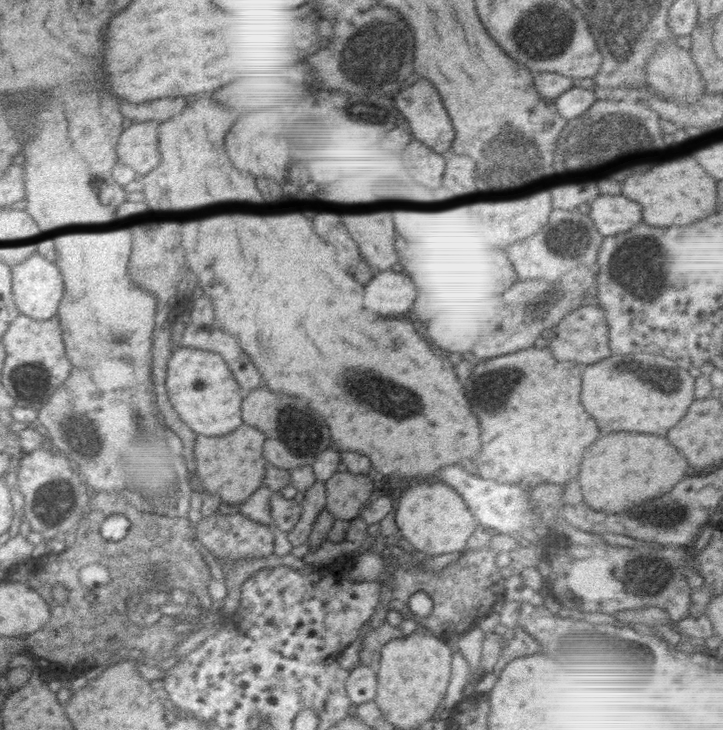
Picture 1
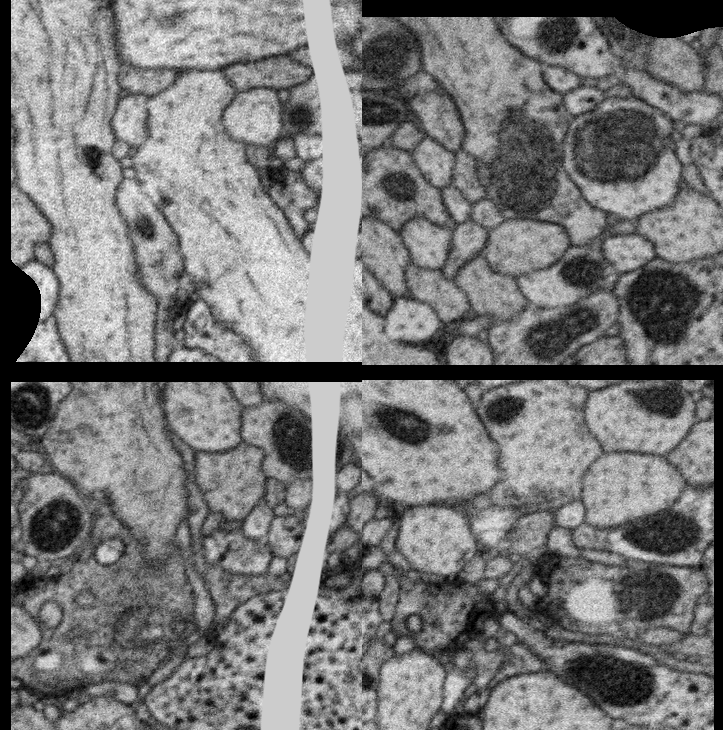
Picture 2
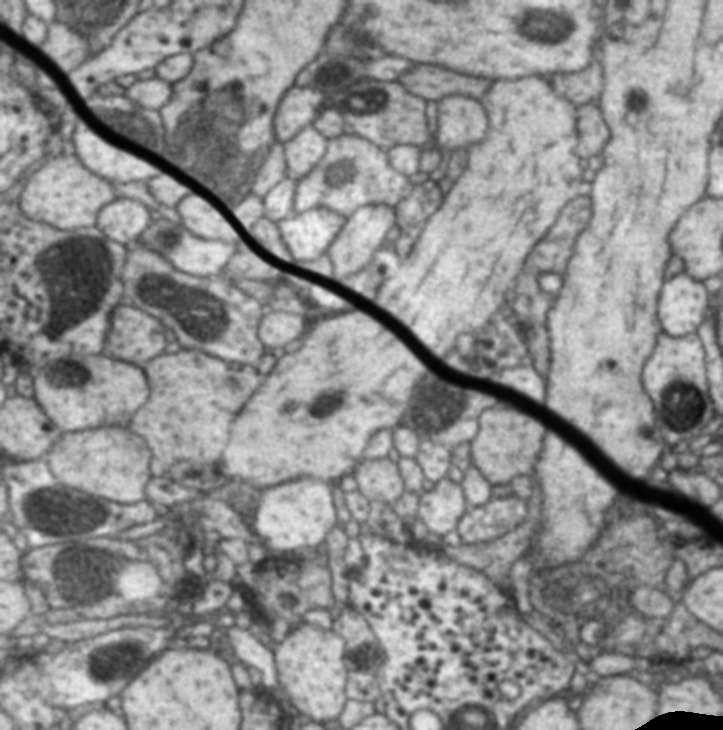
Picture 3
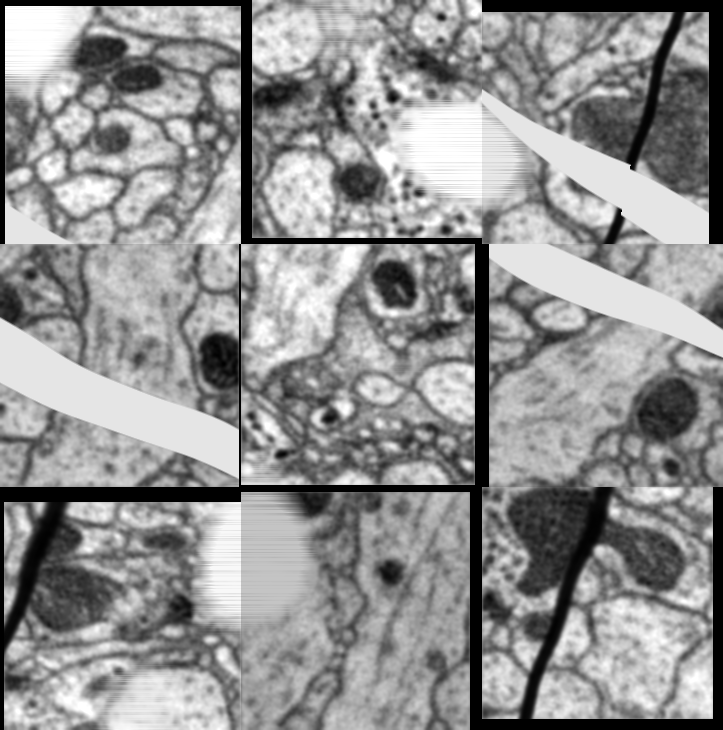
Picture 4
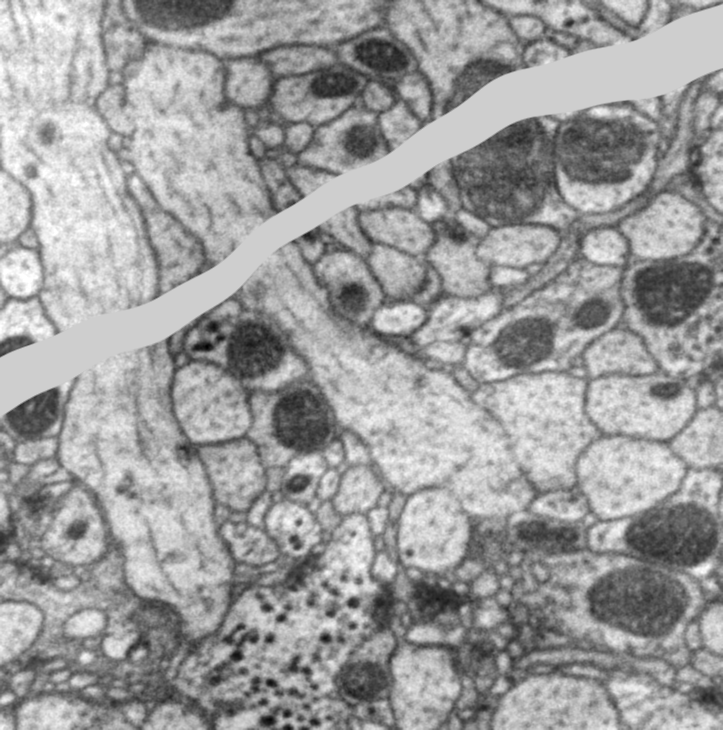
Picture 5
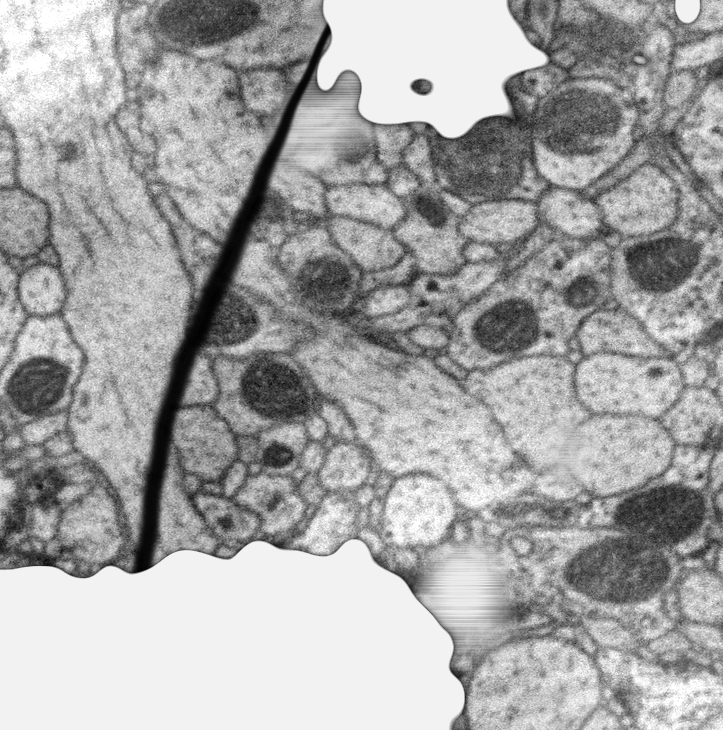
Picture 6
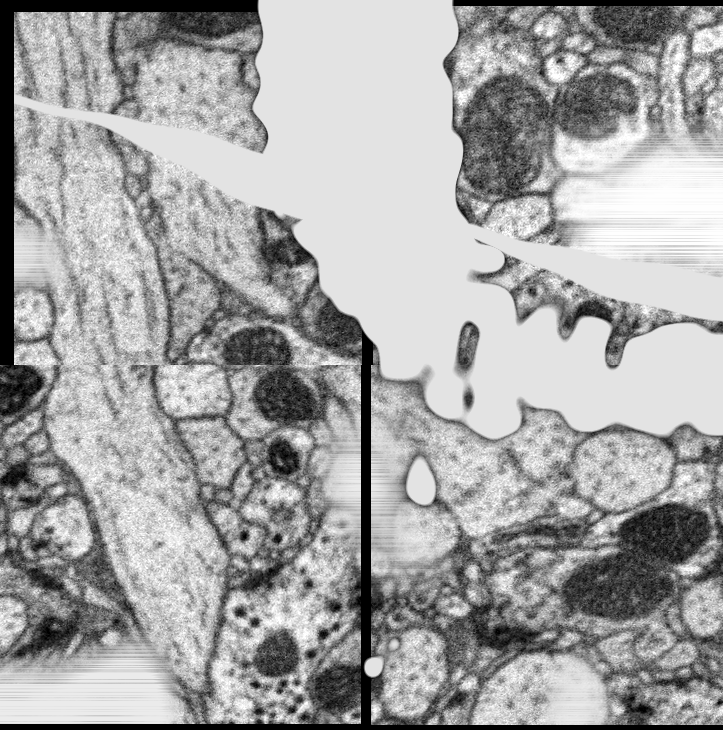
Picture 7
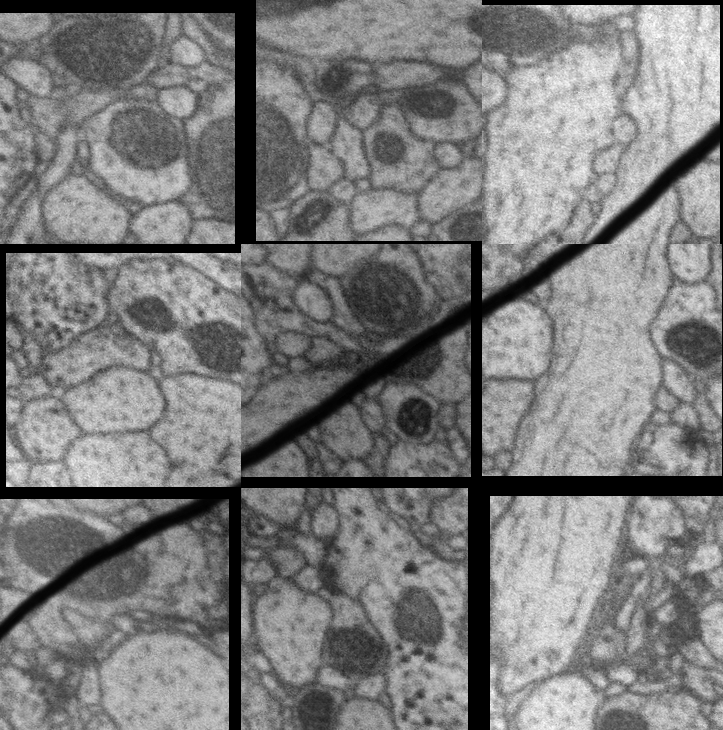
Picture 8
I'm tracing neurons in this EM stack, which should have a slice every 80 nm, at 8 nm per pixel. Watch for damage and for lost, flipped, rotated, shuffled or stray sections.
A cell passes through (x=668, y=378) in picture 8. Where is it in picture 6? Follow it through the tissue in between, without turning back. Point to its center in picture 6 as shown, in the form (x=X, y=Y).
(x=35, y=434)

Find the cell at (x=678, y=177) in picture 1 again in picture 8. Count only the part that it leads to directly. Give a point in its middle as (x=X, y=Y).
(x=76, y=211)

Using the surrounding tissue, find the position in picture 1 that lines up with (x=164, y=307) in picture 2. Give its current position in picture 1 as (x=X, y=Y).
(x=167, y=301)

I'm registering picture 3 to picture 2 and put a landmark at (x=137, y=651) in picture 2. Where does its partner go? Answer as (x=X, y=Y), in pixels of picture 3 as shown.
(x=583, y=622)

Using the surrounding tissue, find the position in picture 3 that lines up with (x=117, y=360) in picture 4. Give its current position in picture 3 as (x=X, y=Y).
(x=579, y=406)

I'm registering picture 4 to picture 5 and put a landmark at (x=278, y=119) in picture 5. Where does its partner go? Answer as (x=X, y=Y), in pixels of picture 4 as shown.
(x=203, y=112)

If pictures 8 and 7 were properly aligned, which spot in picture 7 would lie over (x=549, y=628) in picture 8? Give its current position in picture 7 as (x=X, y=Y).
(x=171, y=637)

